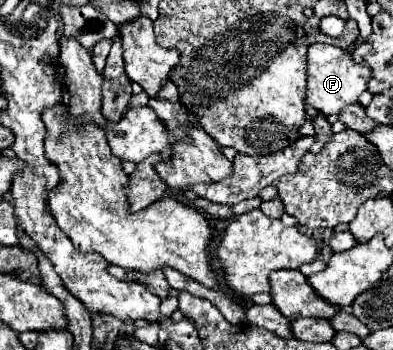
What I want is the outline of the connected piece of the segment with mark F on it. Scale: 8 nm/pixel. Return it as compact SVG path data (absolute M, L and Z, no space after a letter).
M314 43L308 47L306 53L306 115L312 119L318 113L322 115L332 115L338 113L340 107L352 105L358 101L358 97L366 91L366 83L370 81L370 67L368 65L358 65L352 61L350 53L334 47L334 45L324 45L324 43Z

